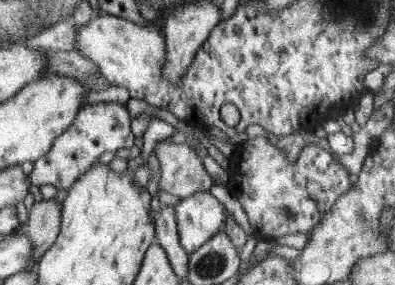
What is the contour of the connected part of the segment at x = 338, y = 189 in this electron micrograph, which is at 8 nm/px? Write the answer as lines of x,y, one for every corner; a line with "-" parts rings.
261,135
247,139
229,159
226,187
231,196
237,197
243,210
247,210
251,227
259,238
313,232
331,207
355,186
351,172
318,145
303,146
298,156
290,162
273,139

